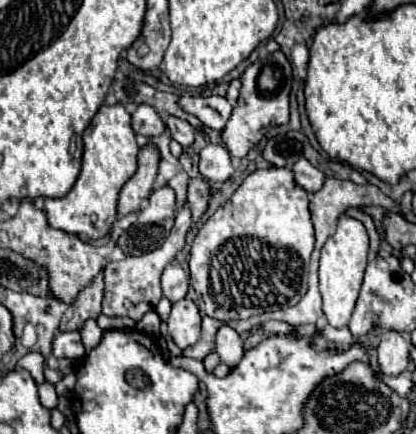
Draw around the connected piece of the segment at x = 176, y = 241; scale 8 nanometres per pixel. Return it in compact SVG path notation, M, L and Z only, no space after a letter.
M183 208L177 212L173 230L165 244L153 252L147 252L145 256L127 256L121 262L111 262L103 270L105 274L105 296L103 296L103 314L105 316L127 316L133 320L141 320L141 316L149 310L155 310L163 292L161 292L161 272L167 264L175 260L175 254L183 248L185 244L185 234L191 226L191 212Z

